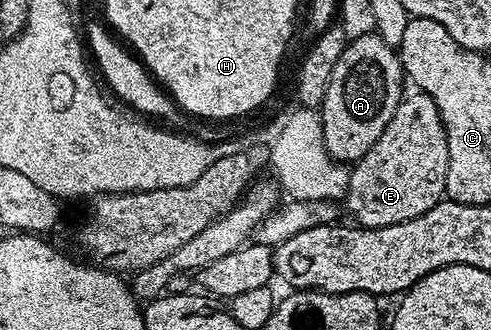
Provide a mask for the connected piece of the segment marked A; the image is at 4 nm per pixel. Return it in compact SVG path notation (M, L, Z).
M364 35L346 42L335 69L331 69L331 81L319 108L323 141L331 158L342 165L352 165L379 141L379 133L383 133L391 113L401 104L401 79L403 68L398 52L385 44L380 35Z

